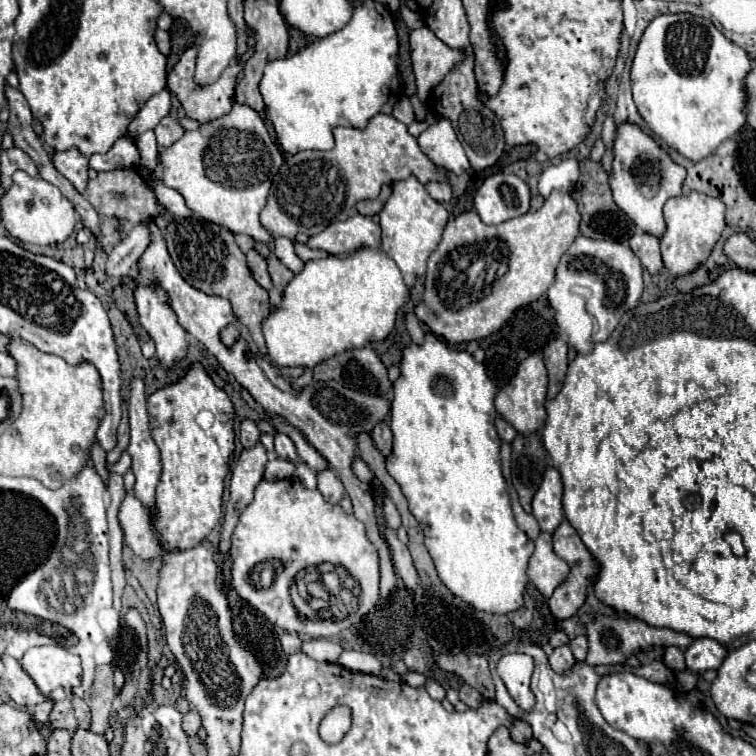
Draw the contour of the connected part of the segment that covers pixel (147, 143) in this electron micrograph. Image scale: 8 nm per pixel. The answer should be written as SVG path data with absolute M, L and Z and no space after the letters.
M149 129L145 131L139 139L137 139L139 151L141 151L141 165L147 165L151 169L155 169L157 165L157 141L155 141L155 133Z

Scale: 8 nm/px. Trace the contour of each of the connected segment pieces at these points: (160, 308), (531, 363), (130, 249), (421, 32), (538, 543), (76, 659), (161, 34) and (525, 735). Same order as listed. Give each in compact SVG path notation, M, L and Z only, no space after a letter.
M133 269L131 275L135 279L135 303L137 303L139 321L145 327L145 331L149 333L149 337L155 341L155 345L157 345L157 359L165 367L171 367L177 357L183 357L187 353L187 331L179 325L177 315L175 315L175 311L173 311L173 307L169 303L171 299L167 295L167 291L159 283L153 283L153 285L141 283L139 277L137 277L137 269Z
M533 353L519 363L515 377L497 393L495 407L497 413L501 413L519 433L529 435L541 431L545 425L545 417L547 417L545 397L547 397L547 367L543 357L539 353Z
M137 223L129 235L109 253L107 261L107 275L113 279L121 279L129 273L129 269L141 259L143 251L151 243L151 229L149 223Z
M426 25L409 33L409 44L413 73L417 79L417 95L425 103L437 83L453 71L457 63L465 61L467 55L465 51L445 47L445 43L441 43Z
M539 533L535 539L535 553L529 559L527 575L531 583L545 595L551 597L555 587L565 579L569 573L569 565L555 555L551 535L549 533Z
M63 645L31 647L23 655L21 665L45 695L55 691L57 687L73 689L81 685L81 657L71 653Z
M157 29L157 31L155 31L155 41L157 41L159 51L161 51L163 55L169 55L169 51L171 51L171 37L169 37L169 33L163 31L163 29Z
M516 720L510 728L510 735L514 741L526 743L532 738L532 729L527 722Z

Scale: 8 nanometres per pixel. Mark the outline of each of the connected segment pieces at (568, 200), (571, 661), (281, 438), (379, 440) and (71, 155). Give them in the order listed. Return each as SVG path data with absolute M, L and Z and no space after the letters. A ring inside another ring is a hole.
M553 191L545 199L539 211L513 217L499 225L485 225L475 209L449 219L439 251L435 251L427 263L423 301L417 303L415 307L417 319L421 319L437 337L453 345L469 343L471 339L481 339L491 335L493 331L501 329L505 321L519 307L539 299L549 289L549 285L553 285L555 269L561 255L565 253L565 247L569 247L569 243L573 243L573 239L577 239L581 233L579 223L581 223L581 213L577 209L577 201L573 199L571 193L561 193L561 191ZM491 237L501 239L509 249L507 273L491 285L491 291L485 297L467 295L465 291L461 291L463 295L453 295L453 301L445 301L437 291L437 273L439 273L437 263L461 245L481 243L483 239L491 239Z
M561 645L557 649L553 649L553 653L549 655L549 663L553 667L553 671L567 671L569 667L575 665L575 657L571 653L569 645Z
M277 431L275 433L275 453L283 459L297 459L297 451L295 451L295 443L291 441L289 435Z
M387 421L377 423L377 425L375 425L375 429L373 429L373 433L371 433L371 437L373 437L373 441L375 441L377 449L387 457L387 455L389 455L389 451L391 451L391 437L393 437L389 423L387 423Z
M73 147L73 149L65 151L65 153L59 153L59 151L57 151L57 153L53 155L53 163L55 163L57 171L59 171L63 177L67 177L79 193L83 193L85 183L87 183L89 159L87 159L77 147Z

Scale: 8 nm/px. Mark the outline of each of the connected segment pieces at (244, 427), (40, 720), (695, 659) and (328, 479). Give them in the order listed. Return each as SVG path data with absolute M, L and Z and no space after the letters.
M245 419L245 421L241 423L241 433L239 433L239 439L241 439L243 447L245 447L245 449L255 447L255 445L259 443L259 437L261 437L261 431L257 429L257 425L255 425L253 421Z
M45 701L45 703L37 705L35 709L31 709L31 721L33 721L33 727L35 727L35 729L41 729L41 727L43 727L43 723L45 723L47 717L49 717L51 707L53 707L53 701Z
M699 637L685 651L685 663L691 671L719 669L725 655L727 655L727 649L719 641L709 637Z
M327 467L327 469L319 471L317 479L319 479L321 495L325 495L325 499L329 499L331 503L339 503L339 499L345 495L345 487L343 487L341 479L335 475L335 471L331 467Z

